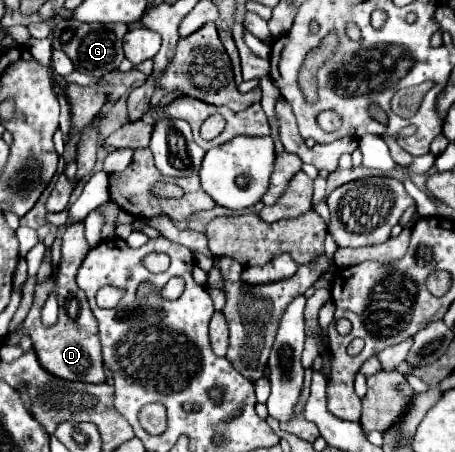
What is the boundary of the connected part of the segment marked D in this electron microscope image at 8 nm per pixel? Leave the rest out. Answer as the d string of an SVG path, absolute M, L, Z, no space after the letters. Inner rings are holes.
M76 223L76 225L66 227L66 231L62 233L62 259L60 259L56 277L50 277L42 285L36 287L34 305L28 313L28 317L24 319L24 327L32 337L40 365L44 365L44 369L48 369L52 375L66 379L66 381L104 383L106 373L104 373L104 363L102 363L102 353L100 353L98 323L88 307L86 295L76 285L76 273L78 273L78 267L82 265L86 253L88 253L88 243L84 239L84 225ZM52 291L56 291L60 311L58 311L58 321L52 327L46 327L46 325L42 325L40 311L44 307L46 297Z

